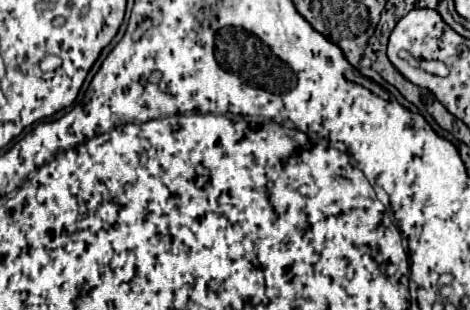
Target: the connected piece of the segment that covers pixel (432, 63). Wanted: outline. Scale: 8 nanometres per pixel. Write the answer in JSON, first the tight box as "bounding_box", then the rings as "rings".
{"bounding_box":[420,60,449,77],"rings":[[[427,60],[420,62],[420,68],[424,71],[438,75],[440,77],[445,77],[449,74],[449,70],[444,65],[444,63],[438,61],[438,60]]]}

